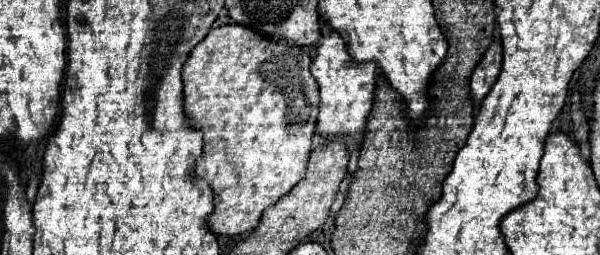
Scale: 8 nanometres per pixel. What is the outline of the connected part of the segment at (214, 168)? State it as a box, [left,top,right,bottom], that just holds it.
[182,25,318,235]

